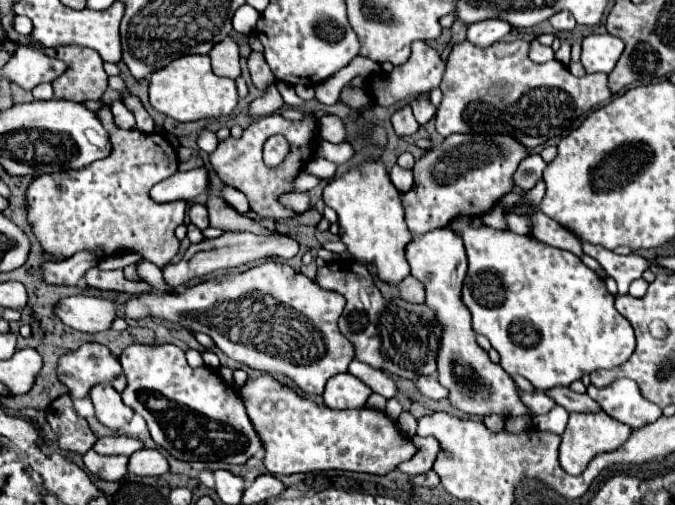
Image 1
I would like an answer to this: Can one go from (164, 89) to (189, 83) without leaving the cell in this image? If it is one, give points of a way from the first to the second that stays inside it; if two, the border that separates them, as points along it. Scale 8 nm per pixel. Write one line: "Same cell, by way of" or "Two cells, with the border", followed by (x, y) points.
Same cell, by way of (176, 86)

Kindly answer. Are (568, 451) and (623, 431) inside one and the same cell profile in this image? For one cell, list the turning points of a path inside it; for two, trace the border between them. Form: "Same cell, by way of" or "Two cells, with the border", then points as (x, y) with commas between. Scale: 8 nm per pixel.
Same cell, by way of (569, 452), (579, 446)

